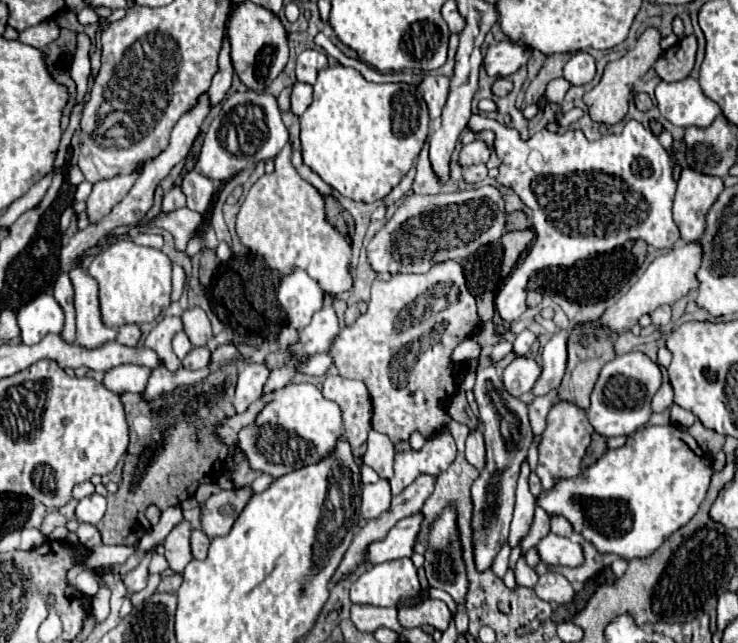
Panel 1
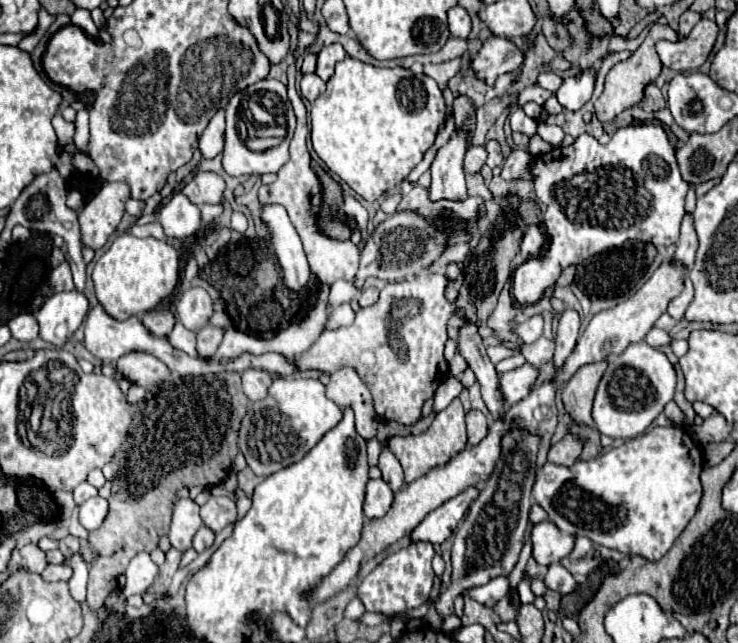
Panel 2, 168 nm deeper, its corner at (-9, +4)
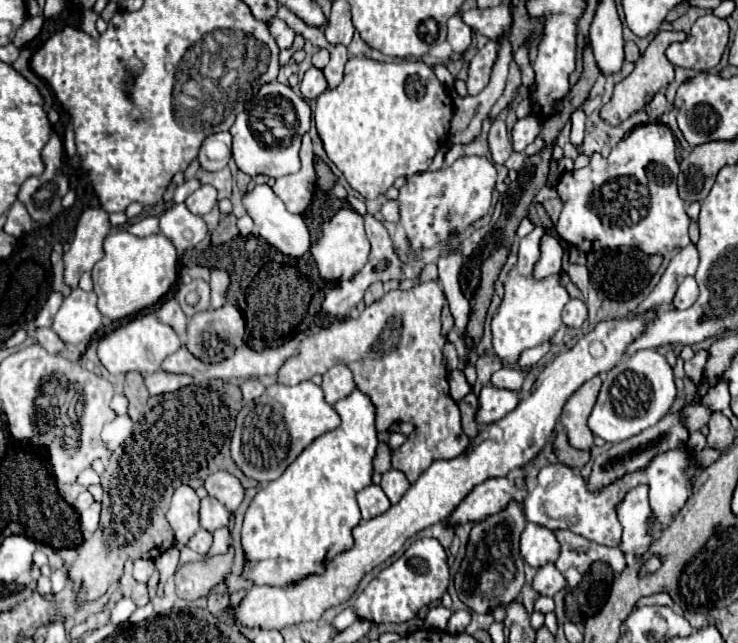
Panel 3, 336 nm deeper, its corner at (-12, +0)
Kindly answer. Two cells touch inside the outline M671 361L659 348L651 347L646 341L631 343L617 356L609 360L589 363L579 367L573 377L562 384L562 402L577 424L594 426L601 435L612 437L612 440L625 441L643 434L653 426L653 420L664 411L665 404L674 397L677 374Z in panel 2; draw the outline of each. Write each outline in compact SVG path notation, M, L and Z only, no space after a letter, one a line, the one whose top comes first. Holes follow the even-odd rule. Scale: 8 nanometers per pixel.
M644 340L631 343L621 354L610 357L593 402L594 427L601 435L612 437L612 440L624 439L626 441L646 432L653 426L653 420L664 411L665 404L674 398L677 374L673 367L674 365L659 348L651 347Z
M608 360L583 365L567 383L562 384L563 406L577 424L594 426L593 402L606 367Z

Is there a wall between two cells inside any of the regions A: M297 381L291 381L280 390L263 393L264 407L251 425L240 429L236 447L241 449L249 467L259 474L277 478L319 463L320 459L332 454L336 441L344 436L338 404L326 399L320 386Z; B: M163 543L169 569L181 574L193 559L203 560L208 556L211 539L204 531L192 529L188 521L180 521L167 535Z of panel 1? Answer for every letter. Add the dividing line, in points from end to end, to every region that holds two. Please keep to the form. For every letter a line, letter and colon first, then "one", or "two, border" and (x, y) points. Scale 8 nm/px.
A: one
B: two, border (192, 529), (189, 537), (189, 546), (193, 558)

